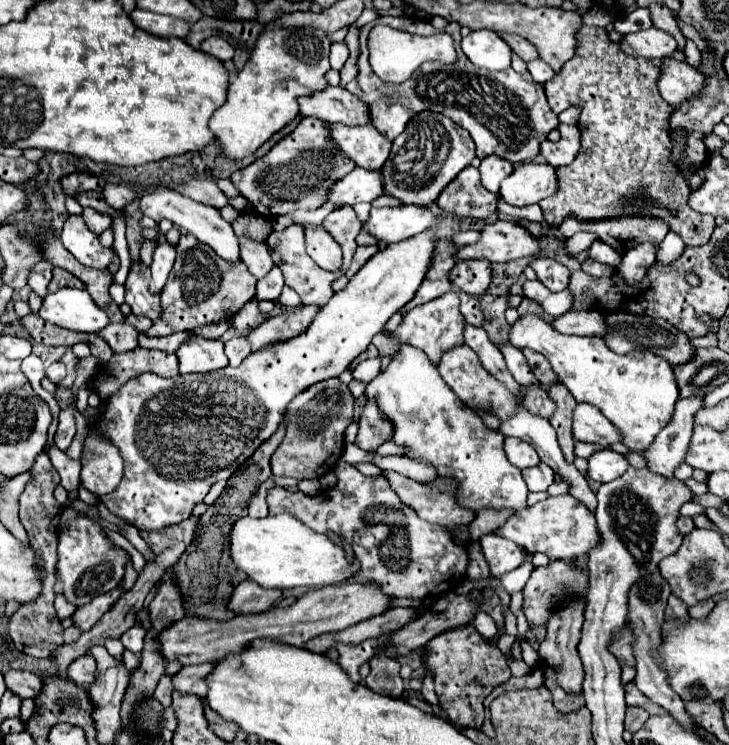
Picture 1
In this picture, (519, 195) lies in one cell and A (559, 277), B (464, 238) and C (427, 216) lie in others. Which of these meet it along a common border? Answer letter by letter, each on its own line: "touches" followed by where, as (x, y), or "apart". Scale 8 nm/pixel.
A: apart
B: apart
C: apart

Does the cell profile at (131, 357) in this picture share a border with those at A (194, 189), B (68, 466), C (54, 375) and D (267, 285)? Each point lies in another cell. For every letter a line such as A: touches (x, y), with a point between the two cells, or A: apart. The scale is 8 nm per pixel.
A: apart
B: apart
C: apart
D: apart

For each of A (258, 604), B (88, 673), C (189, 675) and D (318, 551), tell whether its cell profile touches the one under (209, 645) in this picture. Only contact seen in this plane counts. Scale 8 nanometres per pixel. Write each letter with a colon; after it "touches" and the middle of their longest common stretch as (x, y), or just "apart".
A: touches (256, 612)
B: apart
C: touches (198, 663)
D: touches (324, 586)

